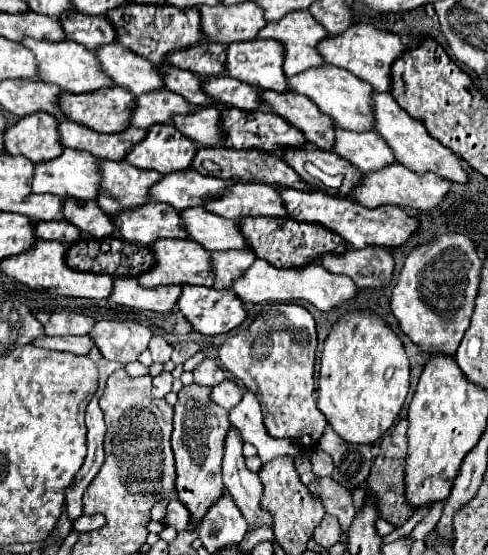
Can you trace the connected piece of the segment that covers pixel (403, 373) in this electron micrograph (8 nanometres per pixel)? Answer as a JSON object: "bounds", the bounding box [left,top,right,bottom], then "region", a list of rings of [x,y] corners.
{"bounds":[317,314,409,442],"region":[[[347,314],[333,326],[325,340],[317,392],[317,408],[345,442],[379,442],[391,430],[409,394],[409,360],[399,336],[375,314]]]}

